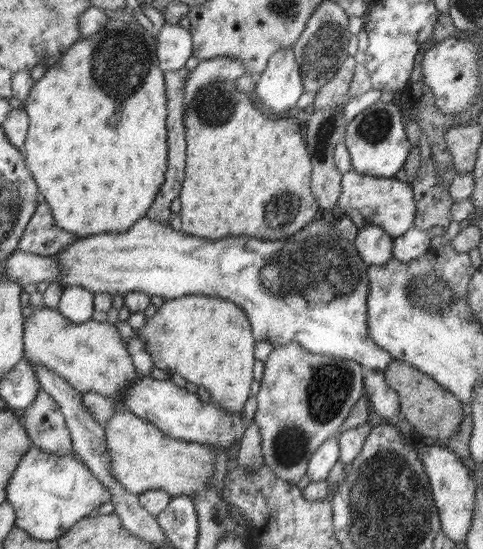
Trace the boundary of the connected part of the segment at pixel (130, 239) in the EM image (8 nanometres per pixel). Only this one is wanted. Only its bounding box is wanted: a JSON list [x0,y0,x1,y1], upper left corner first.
[55,216,393,372]

